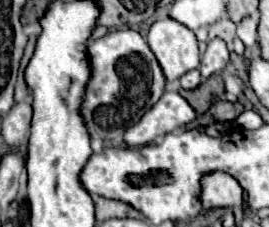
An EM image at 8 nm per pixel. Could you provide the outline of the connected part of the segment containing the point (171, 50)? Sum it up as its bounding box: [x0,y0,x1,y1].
[147,16,199,82]

